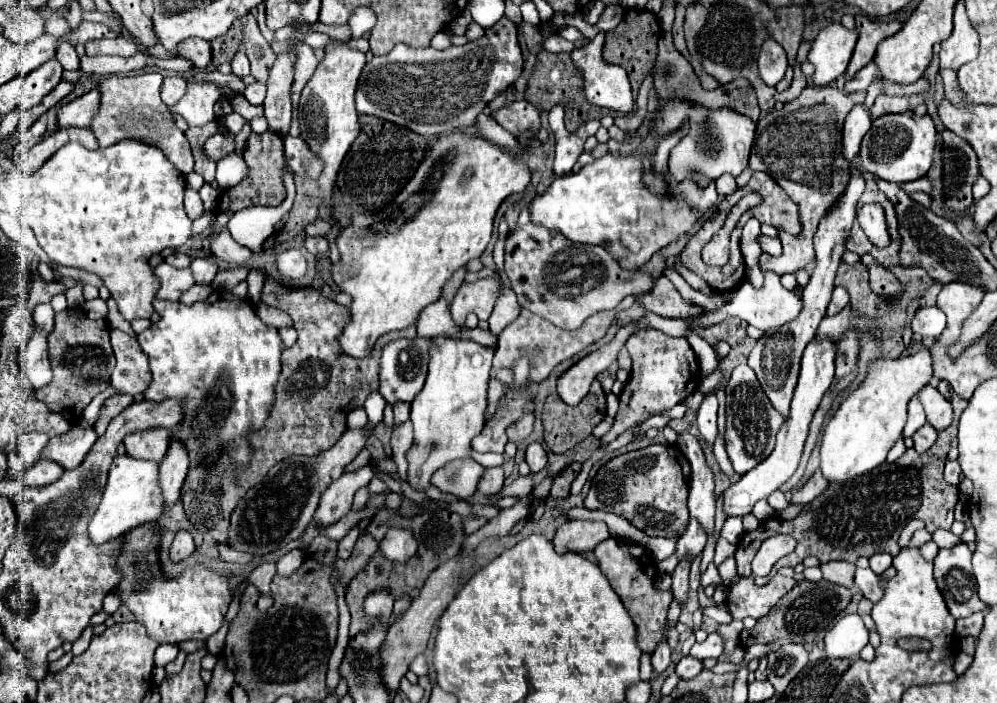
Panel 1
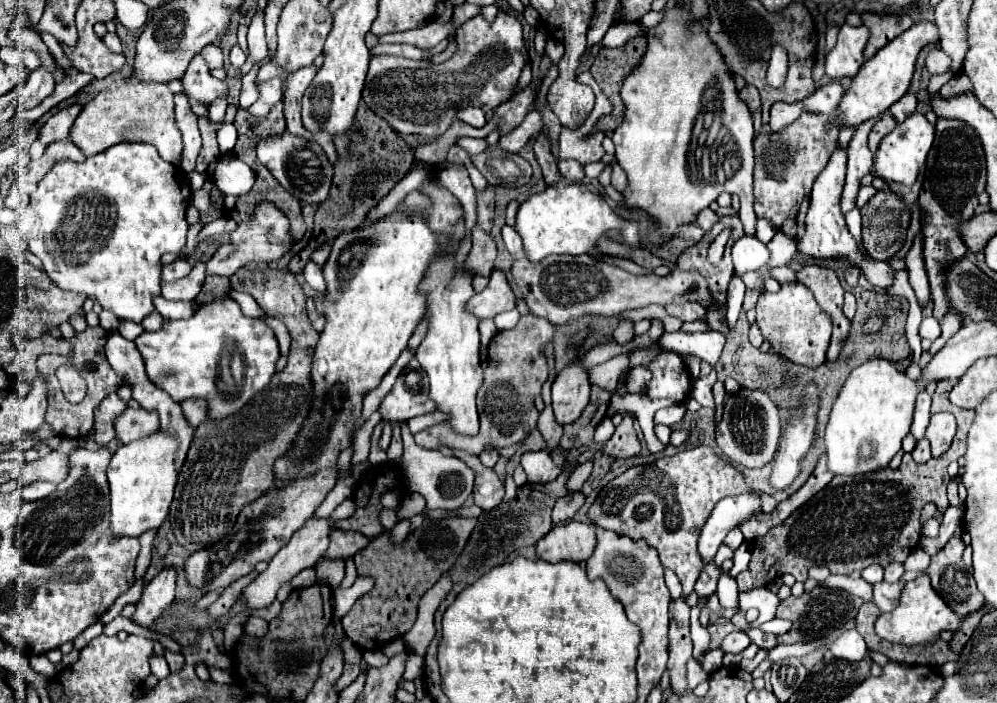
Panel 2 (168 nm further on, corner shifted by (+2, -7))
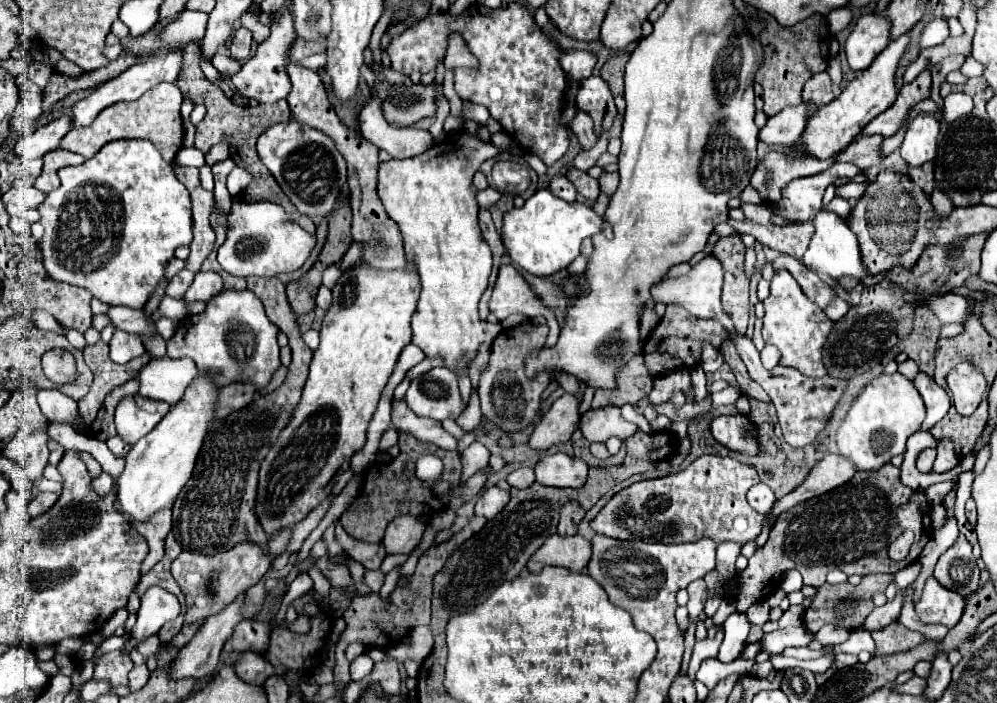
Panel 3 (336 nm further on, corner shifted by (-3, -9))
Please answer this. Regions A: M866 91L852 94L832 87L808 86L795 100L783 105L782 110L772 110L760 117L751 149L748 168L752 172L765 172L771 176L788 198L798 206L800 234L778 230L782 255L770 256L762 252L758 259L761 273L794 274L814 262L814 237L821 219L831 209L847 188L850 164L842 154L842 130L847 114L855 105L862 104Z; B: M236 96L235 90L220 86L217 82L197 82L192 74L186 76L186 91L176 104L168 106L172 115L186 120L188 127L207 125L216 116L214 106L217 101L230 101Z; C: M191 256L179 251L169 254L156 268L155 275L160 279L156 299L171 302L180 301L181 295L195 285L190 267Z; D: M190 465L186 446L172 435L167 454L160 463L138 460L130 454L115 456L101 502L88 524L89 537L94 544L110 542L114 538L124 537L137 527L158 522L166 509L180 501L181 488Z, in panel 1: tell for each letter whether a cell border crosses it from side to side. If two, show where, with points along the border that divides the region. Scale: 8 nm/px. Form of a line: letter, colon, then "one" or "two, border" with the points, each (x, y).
A: one
B: one
C: two, border (163, 261), (175, 267), (189, 267)
D: two, border (160, 463), (159, 487), (163, 495), (163, 507), (165, 509)

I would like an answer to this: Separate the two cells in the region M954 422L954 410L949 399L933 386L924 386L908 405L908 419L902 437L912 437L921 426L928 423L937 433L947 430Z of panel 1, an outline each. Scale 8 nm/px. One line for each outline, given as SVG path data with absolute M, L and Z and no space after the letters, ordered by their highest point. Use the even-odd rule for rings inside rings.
M924 386L918 392L918 398L924 407L926 423L931 424L937 433L947 430L954 422L954 410L949 399L937 391L933 386Z
M918 395L911 398L908 405L908 419L907 423L903 429L902 437L908 438L912 437L921 426L926 424L926 414L924 411L924 407L918 398Z

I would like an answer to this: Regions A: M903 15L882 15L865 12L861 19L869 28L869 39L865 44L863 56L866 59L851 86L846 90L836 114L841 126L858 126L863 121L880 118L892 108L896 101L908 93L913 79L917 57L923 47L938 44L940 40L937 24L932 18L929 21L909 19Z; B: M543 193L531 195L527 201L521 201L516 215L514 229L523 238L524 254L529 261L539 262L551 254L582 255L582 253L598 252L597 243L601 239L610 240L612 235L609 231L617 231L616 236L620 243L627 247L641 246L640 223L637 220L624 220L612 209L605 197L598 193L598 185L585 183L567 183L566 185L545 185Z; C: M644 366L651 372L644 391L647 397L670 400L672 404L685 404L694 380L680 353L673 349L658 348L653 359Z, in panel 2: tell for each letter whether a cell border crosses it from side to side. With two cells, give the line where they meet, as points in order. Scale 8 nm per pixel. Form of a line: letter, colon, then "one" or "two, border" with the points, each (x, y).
A: two, border (915, 20), (906, 30), (895, 36), (872, 57), (866, 60)
B: one
C: one

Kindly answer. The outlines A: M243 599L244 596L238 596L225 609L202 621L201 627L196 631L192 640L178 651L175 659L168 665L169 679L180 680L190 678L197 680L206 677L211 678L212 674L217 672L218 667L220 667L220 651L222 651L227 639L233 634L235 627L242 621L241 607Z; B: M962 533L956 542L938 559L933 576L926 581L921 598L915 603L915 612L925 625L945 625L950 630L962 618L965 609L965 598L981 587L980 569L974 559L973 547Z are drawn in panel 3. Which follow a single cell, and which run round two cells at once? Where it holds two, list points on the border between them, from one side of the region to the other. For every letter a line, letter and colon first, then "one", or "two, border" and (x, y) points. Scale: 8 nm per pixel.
A: one
B: two, border (933, 575), (941, 584), (965, 597)

